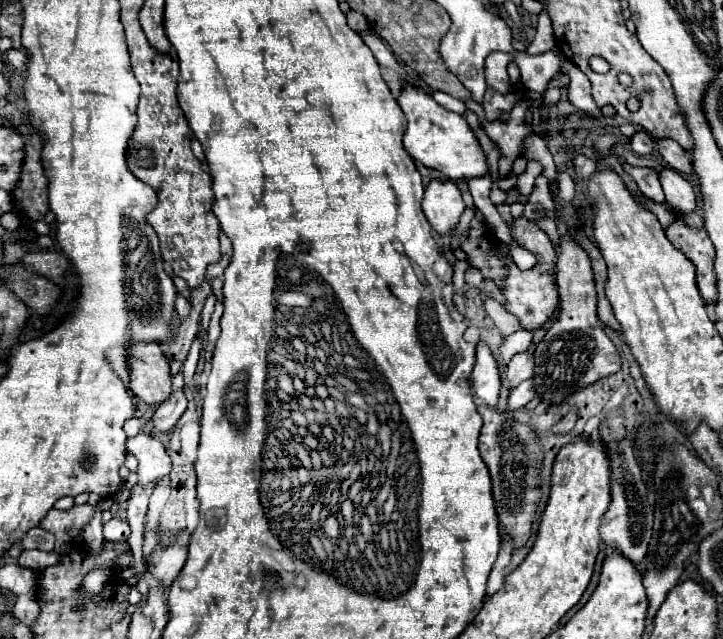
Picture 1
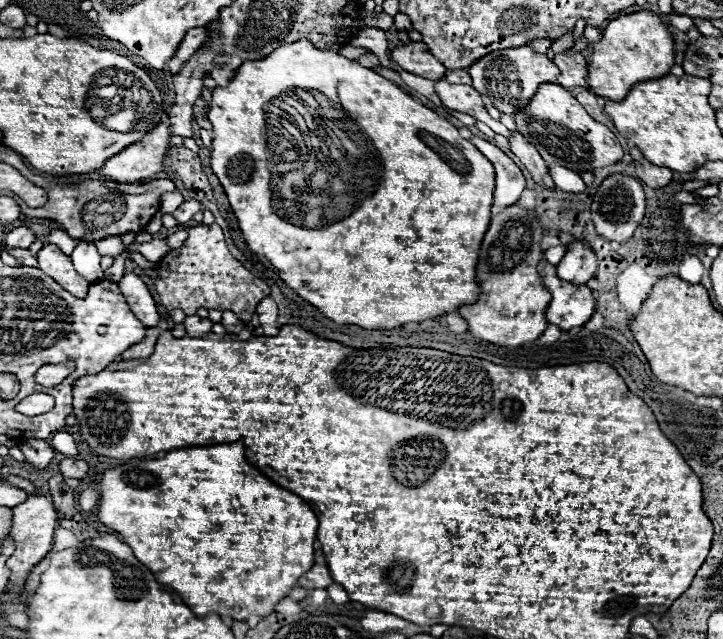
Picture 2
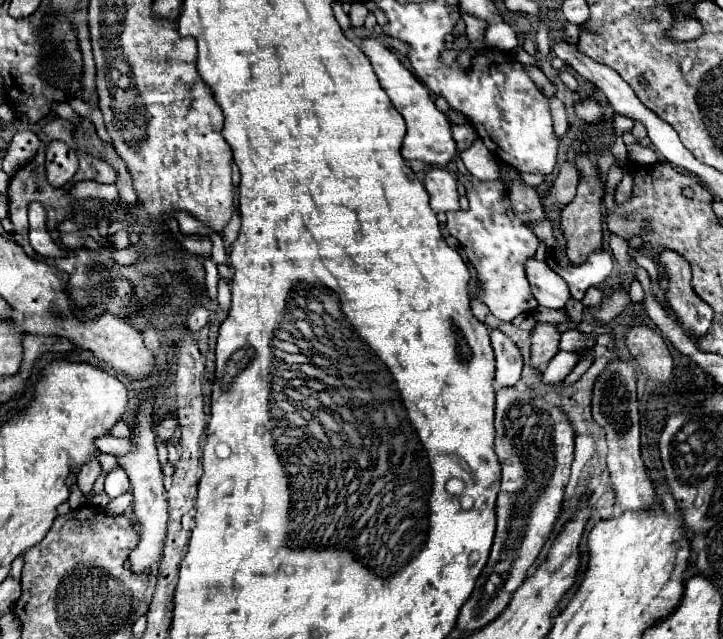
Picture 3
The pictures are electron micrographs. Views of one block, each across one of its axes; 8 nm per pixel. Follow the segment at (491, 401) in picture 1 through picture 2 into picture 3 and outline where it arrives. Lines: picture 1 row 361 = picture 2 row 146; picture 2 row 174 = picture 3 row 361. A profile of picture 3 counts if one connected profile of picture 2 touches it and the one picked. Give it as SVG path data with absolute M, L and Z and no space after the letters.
M492 330L490 340L496 352L496 378L494 378L496 388L514 386L520 380L522 366L524 366L518 346L500 330Z

